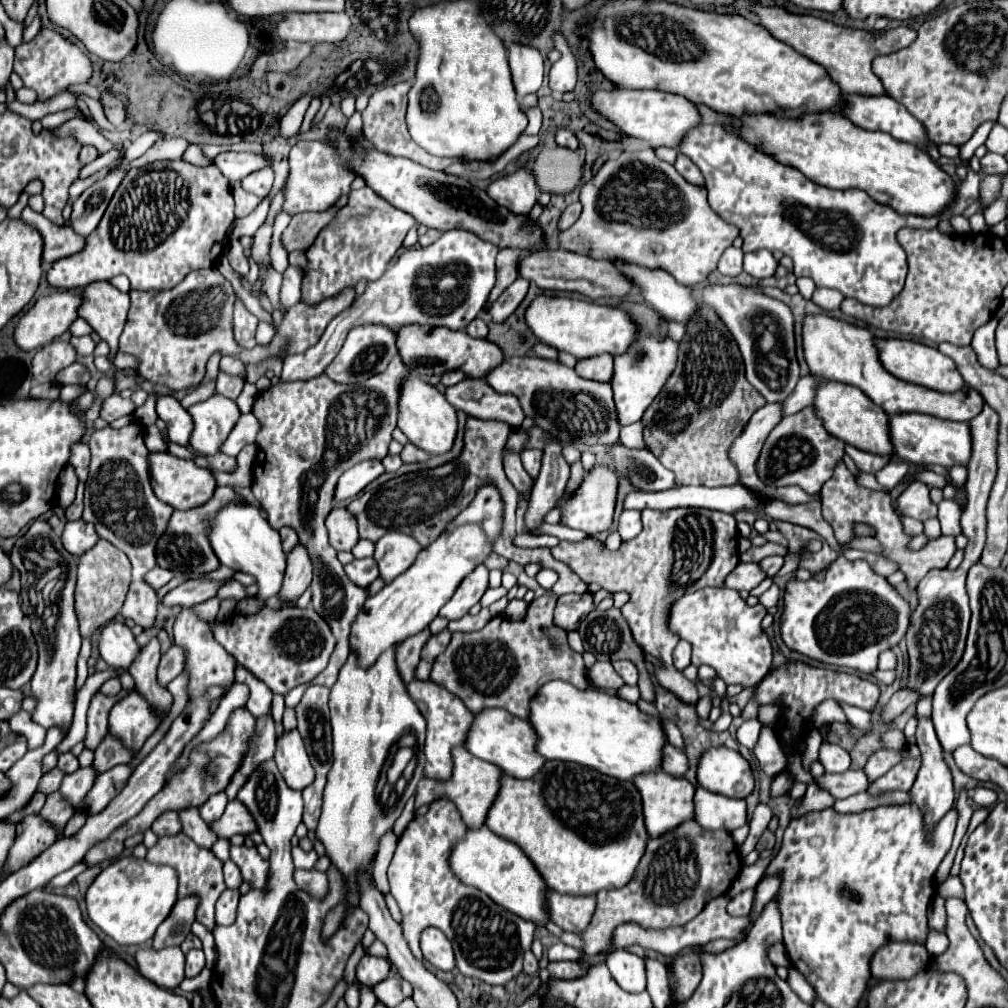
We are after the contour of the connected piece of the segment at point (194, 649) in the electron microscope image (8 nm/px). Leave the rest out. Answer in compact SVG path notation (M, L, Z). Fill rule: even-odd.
M183 609L177 615L173 635L175 635L175 645L179 645L185 651L183 673L189 675L189 685L187 685L187 697L189 699L203 697L209 687L223 687L225 691L231 689L231 685L235 683L237 661L219 643L215 643L215 639L211 639L211 631L207 631L205 621L201 621L191 609Z

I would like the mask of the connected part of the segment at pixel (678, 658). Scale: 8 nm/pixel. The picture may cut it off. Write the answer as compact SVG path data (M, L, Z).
M679 641L675 651L673 651L673 663L677 667L677 671L683 671L689 663L691 663L691 645Z

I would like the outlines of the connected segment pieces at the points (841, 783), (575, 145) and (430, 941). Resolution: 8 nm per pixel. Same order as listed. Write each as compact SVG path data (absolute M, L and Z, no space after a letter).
M849 769L845 773L839 773L839 775L823 775L819 781L819 787L827 789L835 799L843 799L843 797L849 797L849 795L855 795L855 793L861 793L861 791L867 791L871 781L865 773L865 769Z
M561 129L559 133L557 133L557 137L555 137L555 141L557 141L557 145L559 147L567 147L567 149L571 149L571 151L575 151L575 149L579 149L579 139L575 137L575 133L573 131L569 131L569 129Z
M427 927L421 933L421 951L423 957L441 971L451 971L455 967L455 957L451 949L451 941L437 927Z

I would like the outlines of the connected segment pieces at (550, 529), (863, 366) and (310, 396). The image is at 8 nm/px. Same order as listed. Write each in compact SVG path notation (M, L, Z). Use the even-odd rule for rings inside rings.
M543 523L543 525L539 527L539 529L536 529L534 533L534 535L543 534L553 535L561 541L566 540L573 542L581 541L588 536L585 532L581 530L571 529L562 524L552 525L548 523Z
M809 315L803 323L803 349L811 373L825 381L839 381L859 387L873 403L883 407L887 413L925 413L949 421L969 421L981 411L983 397L971 387L963 387L957 393L939 393L897 379L883 367L879 351L875 351L877 345L873 341L875 337L869 333L869 329L849 325L833 317Z
M395 357L387 371L373 375L371 379L363 381L363 385L343 385L331 381L327 375L319 375L317 379L307 379L307 381L291 381L291 383L275 383L267 391L259 393L255 403L253 403L253 413L255 417L261 419L263 429L257 435L257 469L259 475L253 475L253 485L251 491L255 499L261 503L261 507L267 511L267 519L275 529L281 529L283 525L293 527L299 533L299 541L311 551L311 561L313 561L313 581L311 581L311 591L313 591L313 609L327 621L331 627L337 645L331 655L331 661L327 665L327 671L321 671L313 681L299 685L285 695L285 706L294 708L302 699L307 687L310 685L323 685L331 687L337 681L337 673L341 665L349 657L349 635L351 635L351 625L357 619L357 613L363 609L363 603L367 599L367 593L361 587L355 587L345 571L343 565L337 559L337 551L329 545L329 533L325 527L325 519L333 509L333 489L349 467L377 457L379 461L389 453L389 443L391 443L391 433L397 427L397 415L399 415L399 395L403 381L407 379L409 369L401 361L401 357Z

